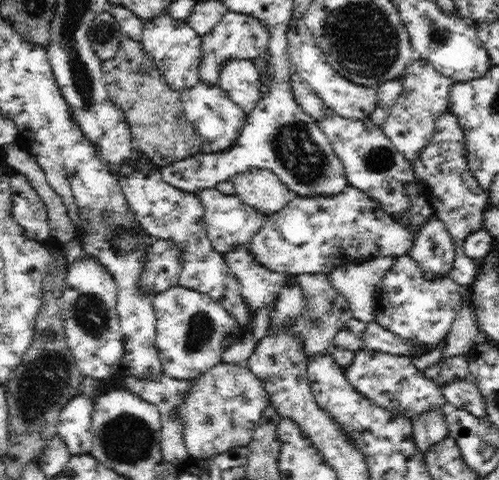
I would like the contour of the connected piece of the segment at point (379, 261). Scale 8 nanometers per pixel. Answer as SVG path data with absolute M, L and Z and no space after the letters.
M380 256L379 258L369 260L369 262L353 262L341 265L327 273L331 284L349 301L353 317L366 323L376 322L374 312L378 307L377 302L374 300L374 292L378 283L381 282L381 278L391 270L394 259L391 256Z

